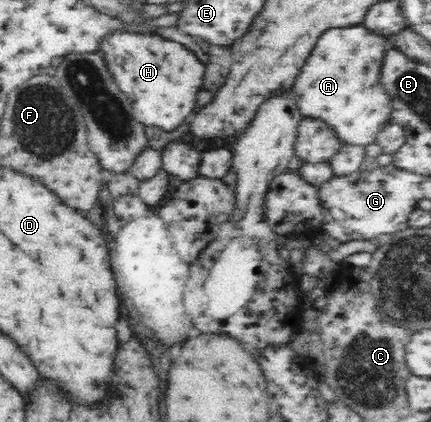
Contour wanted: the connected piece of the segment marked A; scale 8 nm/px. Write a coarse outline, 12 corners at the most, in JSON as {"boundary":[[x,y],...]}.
{"boundary":[[327,29],[293,85],[305,117],[369,146],[392,117],[353,123],[381,87],[387,37]]}

